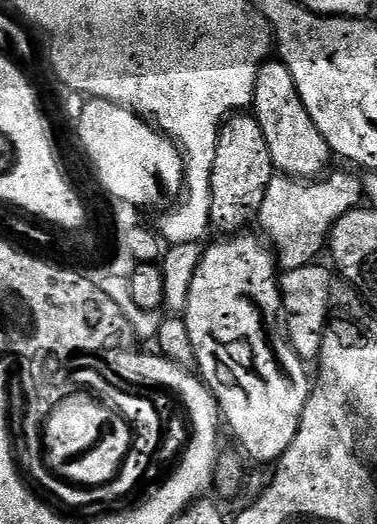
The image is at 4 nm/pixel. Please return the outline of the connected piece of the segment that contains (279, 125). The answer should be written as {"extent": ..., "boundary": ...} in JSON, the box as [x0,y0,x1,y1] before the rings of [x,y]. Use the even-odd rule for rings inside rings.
{"extent":[252,61,334,181],"boundary":[[[266,61],[260,66],[258,81],[254,81],[252,107],[258,125],[262,125],[262,133],[266,133],[273,168],[279,174],[291,175],[301,181],[315,181],[329,170],[328,162],[334,159],[330,145],[326,137],[318,133],[318,125],[314,125],[310,113],[306,113],[306,105],[302,105],[302,97],[298,97],[298,89],[294,85],[294,77],[290,77],[290,69],[286,69],[284,63]]]}

